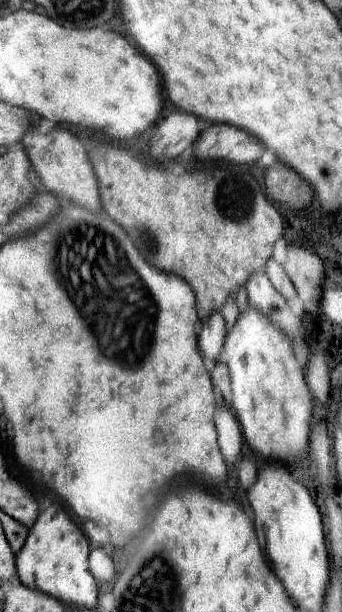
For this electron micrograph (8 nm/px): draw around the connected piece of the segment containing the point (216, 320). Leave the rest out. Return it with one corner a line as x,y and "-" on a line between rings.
221,311
209,314
207,320
203,320
201,335
198,337
198,347
202,356
207,359
207,363
219,361
220,353
226,338
227,329

